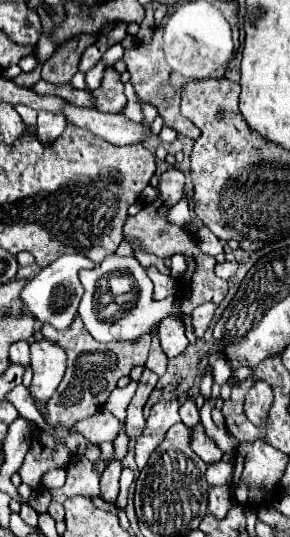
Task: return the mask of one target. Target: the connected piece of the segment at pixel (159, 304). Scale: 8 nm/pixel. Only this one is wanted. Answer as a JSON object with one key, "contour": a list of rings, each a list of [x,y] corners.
{"contour":[[[116,253],[108,255],[94,269],[82,269],[80,283],[84,285],[84,297],[80,299],[78,313],[88,333],[100,343],[134,341],[142,335],[152,333],[156,325],[170,315],[178,315],[182,318],[187,327],[186,336],[189,342],[194,343],[198,339],[194,335],[190,317],[182,313],[174,297],[168,297],[164,301],[156,301],[152,297],[152,281],[136,257],[120,257]]]}

